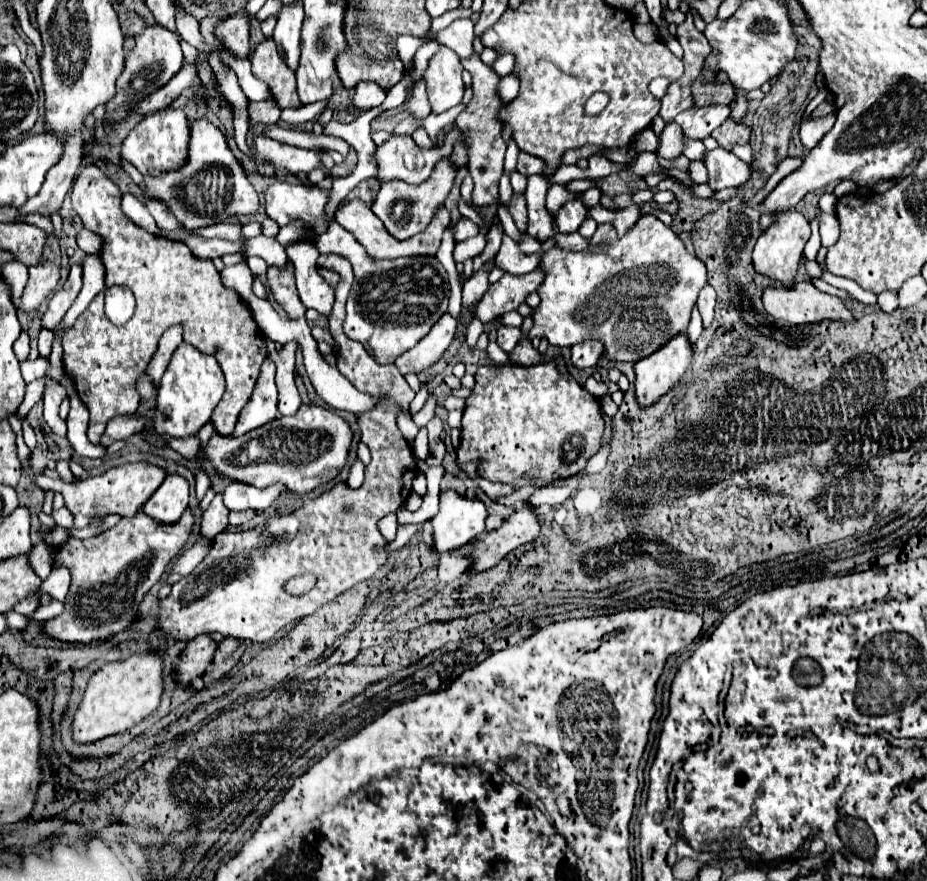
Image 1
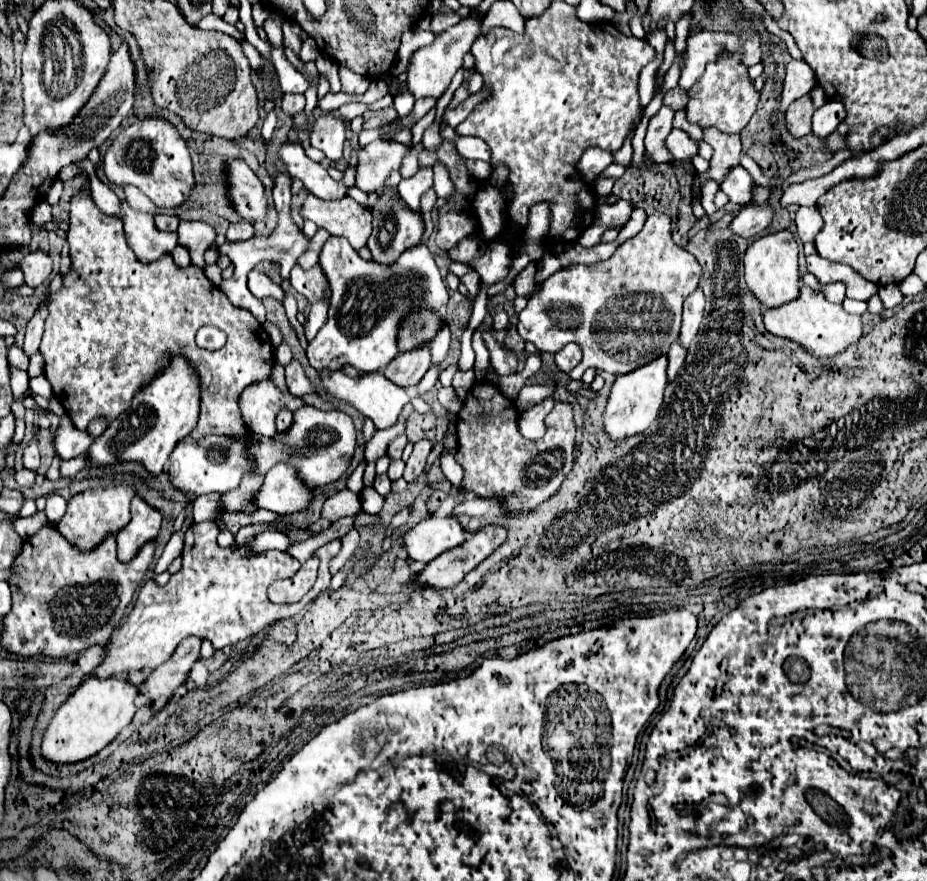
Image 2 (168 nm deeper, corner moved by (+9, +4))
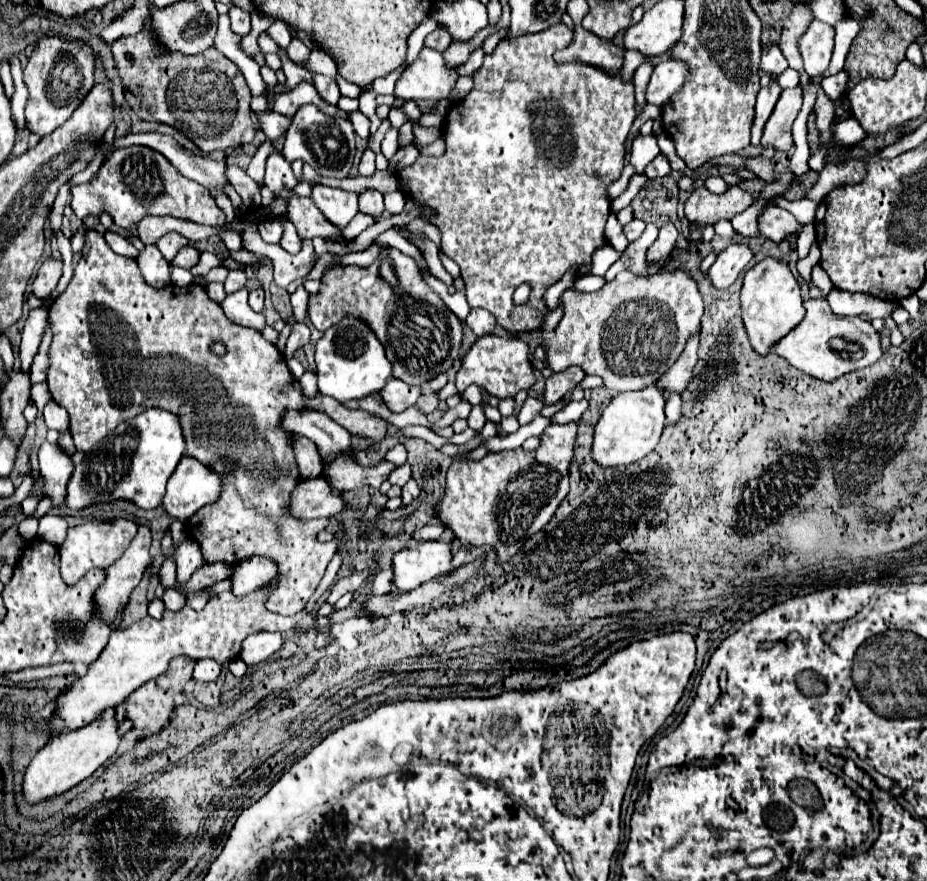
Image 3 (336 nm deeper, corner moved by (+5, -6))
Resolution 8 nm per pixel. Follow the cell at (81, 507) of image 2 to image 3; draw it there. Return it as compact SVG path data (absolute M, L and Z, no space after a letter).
M114 518L114 520L88 520L80 526L74 526L68 530L66 540L60 546L60 558L62 558L62 578L66 584L76 584L88 570L92 568L108 568L114 564L124 550L130 546L132 538L136 536L136 524L126 518Z

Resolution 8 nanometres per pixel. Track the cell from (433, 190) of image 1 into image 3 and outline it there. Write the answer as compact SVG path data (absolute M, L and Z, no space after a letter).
M392 246L382 248L376 262L368 268L330 268L322 276L320 292L308 302L308 314L312 324L322 332L340 322L344 314L366 320L384 344L386 358L394 366L394 376L408 384L424 384L436 374L446 372L458 358L462 322L424 284L416 260Z

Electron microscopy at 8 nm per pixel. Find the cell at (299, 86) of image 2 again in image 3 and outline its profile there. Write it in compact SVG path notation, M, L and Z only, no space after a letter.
M304 104L296 112L292 126L286 132L286 142L284 142L282 154L286 156L288 162L302 158L312 168L316 168L322 176L346 178L350 168L352 168L352 160L354 160L354 152L356 152L354 138L356 138L356 134L354 134L354 128L348 120L344 120L344 118L334 120L334 118L322 114L316 106Z

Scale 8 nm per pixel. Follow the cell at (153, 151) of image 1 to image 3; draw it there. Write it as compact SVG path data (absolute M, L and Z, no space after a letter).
M128 146L114 150L112 158L100 166L88 184L72 188L72 210L78 218L86 214L100 214L106 210L114 222L126 230L134 228L142 216L174 216L198 224L222 226L224 212L216 206L214 198L204 186L182 176L160 152L146 146Z

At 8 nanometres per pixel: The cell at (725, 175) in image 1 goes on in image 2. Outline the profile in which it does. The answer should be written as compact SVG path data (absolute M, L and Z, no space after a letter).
M736 166L736 168L732 168L732 172L728 174L728 178L726 178L726 182L722 182L720 184L720 190L722 192L726 192L726 196L734 202L734 204L738 204L738 206L748 206L748 204L752 204L754 200L754 180L752 180L752 176L742 168L742 166Z

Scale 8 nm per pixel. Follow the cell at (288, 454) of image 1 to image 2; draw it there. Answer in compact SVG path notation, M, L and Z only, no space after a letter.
M304 406L304 410L296 410L292 428L286 434L278 434L276 438L260 438L258 434L250 434L250 442L240 442L236 438L224 436L206 436L200 440L188 436L172 452L166 472L170 484L180 490L190 502L202 494L234 490L246 470L254 468L256 472L266 474L278 462L296 466L302 482L314 488L338 480L350 466L354 450L356 430L348 414L338 410L322 412L314 406Z

